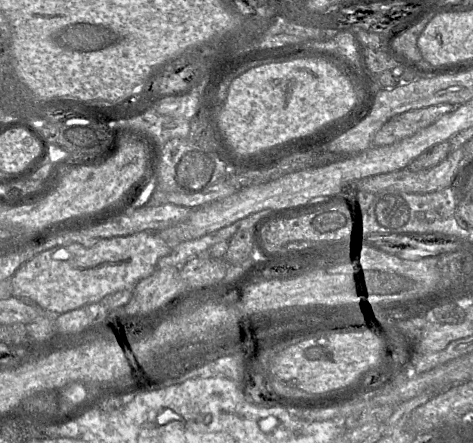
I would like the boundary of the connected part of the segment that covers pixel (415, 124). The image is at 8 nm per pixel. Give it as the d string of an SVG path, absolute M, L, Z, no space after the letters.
M439 104L410 110L394 116L375 134L372 146L391 145L412 136L418 130L433 124L446 113L453 111L456 106L452 104Z

